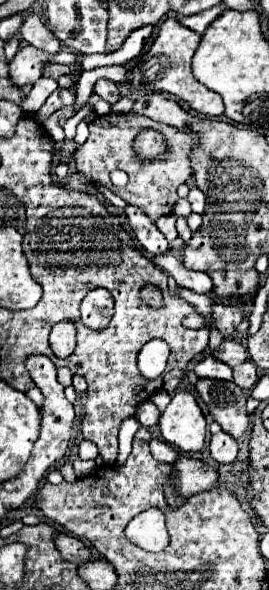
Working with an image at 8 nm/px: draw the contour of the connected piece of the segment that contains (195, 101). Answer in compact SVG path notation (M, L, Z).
M176 18L164 20L156 40L150 46L150 50L146 54L142 54L140 62L136 62L136 66L130 70L128 84L132 88L146 88L146 90L152 90L152 92L174 94L176 98L188 102L196 112L200 112L204 116L210 116L210 118L222 116L224 114L222 98L216 92L210 92L206 86L202 86L192 76L192 70L190 70L190 60L194 56L194 50L198 48L200 38L202 38L200 34L196 34L190 28L186 28Z

